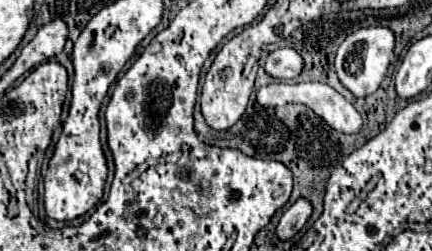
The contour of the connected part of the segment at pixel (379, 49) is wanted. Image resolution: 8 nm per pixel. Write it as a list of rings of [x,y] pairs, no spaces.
[[[369,26],[369,28],[361,28],[361,30],[349,34],[345,38],[345,42],[339,46],[337,56],[335,56],[335,70],[337,70],[341,84],[355,98],[365,98],[365,96],[373,94],[389,70],[393,48],[395,48],[395,36],[389,28]]]

